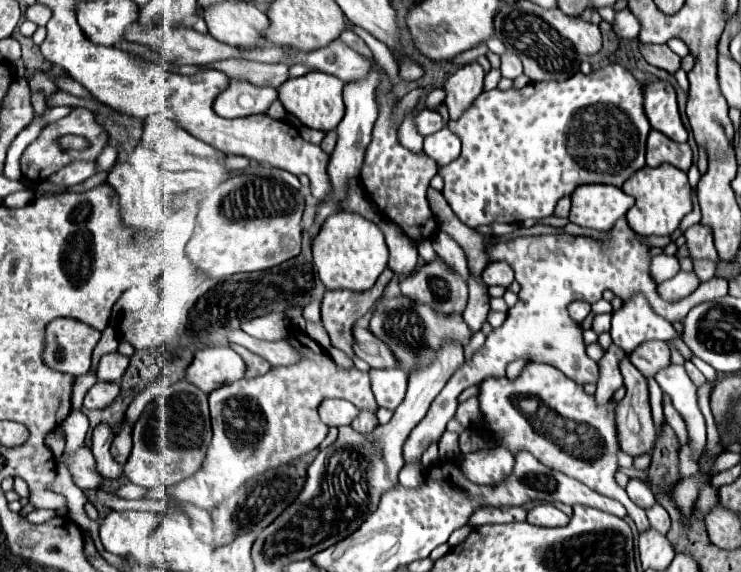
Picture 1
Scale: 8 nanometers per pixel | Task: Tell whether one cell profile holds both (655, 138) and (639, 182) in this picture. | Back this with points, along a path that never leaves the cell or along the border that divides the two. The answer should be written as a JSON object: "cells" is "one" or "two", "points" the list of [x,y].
{"cells":"two","points":[[647,166],[654,168],[659,167],[660,165],[668,164],[669,166],[674,166],[678,169],[681,169],[682,171],[687,172]]}

